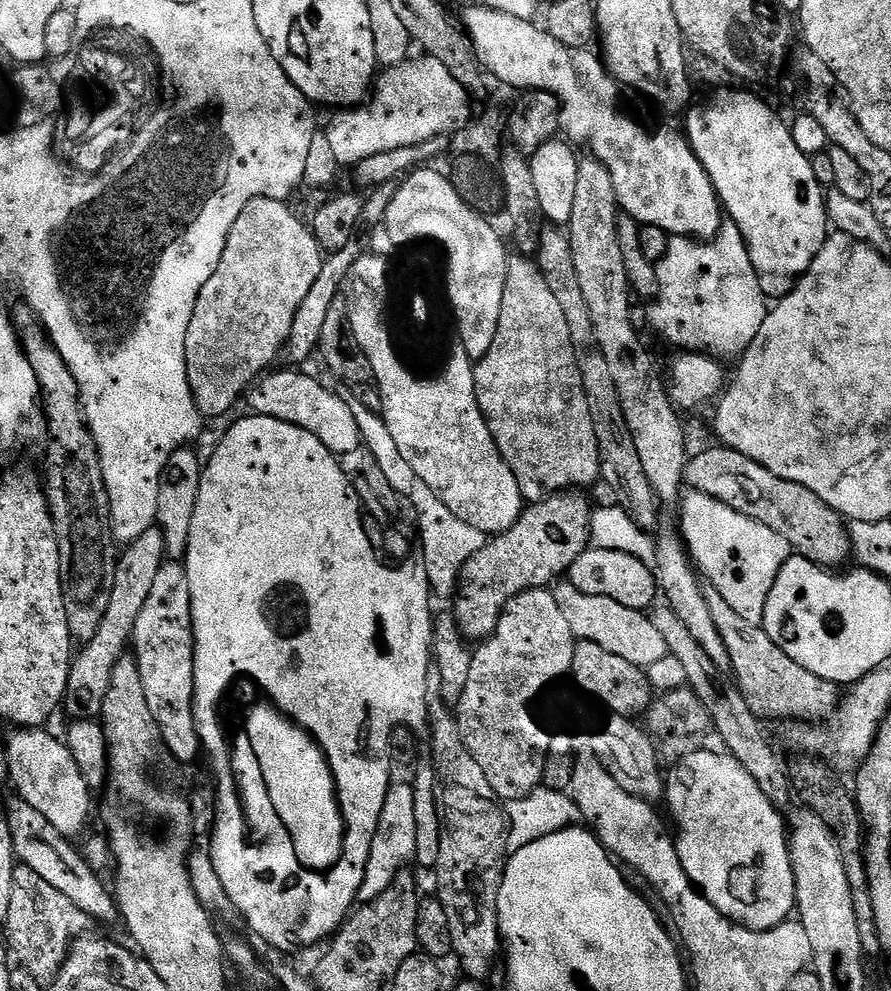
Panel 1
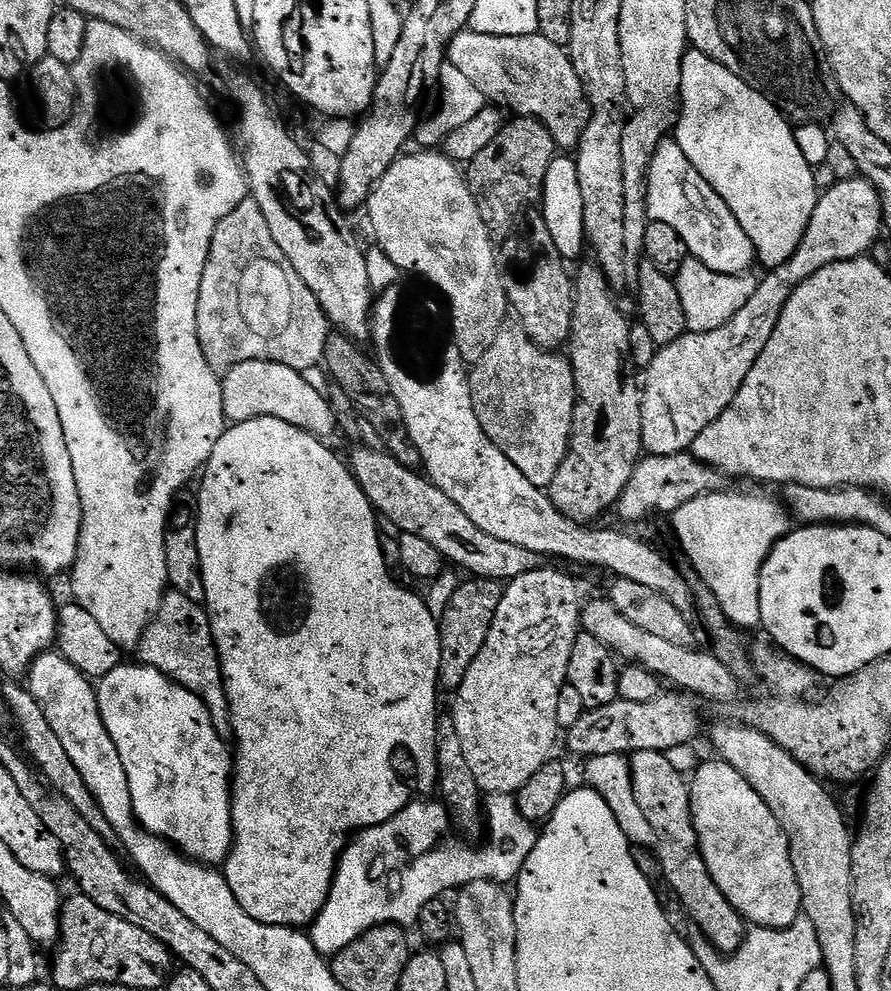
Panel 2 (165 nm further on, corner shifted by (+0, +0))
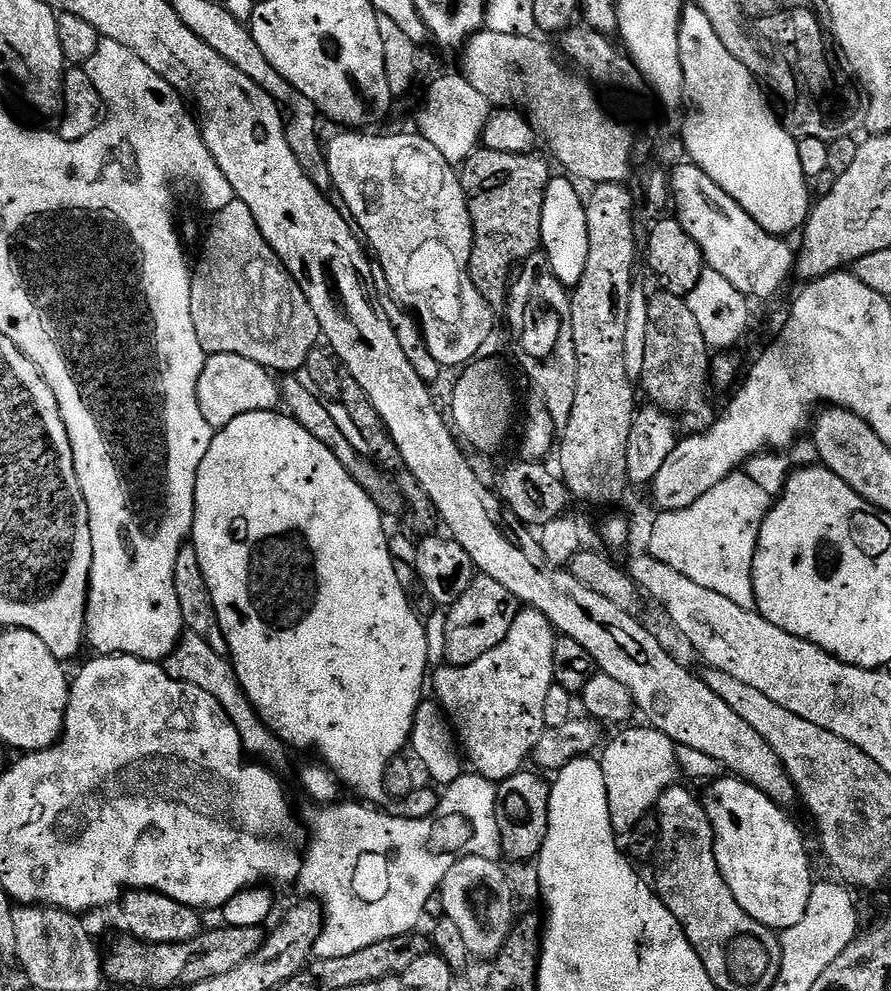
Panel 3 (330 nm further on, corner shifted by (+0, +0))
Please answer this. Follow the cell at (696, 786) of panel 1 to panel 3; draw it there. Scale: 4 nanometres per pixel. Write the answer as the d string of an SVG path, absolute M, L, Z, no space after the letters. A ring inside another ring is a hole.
M731 774L721 775L702 792L702 803L716 835L716 861L730 894L738 906L762 926L783 930L798 926L810 894L814 877L808 861L808 848L800 828L762 790Z

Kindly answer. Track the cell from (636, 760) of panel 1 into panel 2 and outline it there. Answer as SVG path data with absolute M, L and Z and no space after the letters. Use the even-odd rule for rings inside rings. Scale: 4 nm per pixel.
M662 752L631 753L630 765L632 767L634 798L638 798L638 807L642 809L642 815L646 817L646 822L650 822L650 830L654 830L656 835L654 844L656 860L660 863L660 872L664 875L669 890L676 895L676 900L684 907L685 914L696 923L695 931L703 936L717 952L721 954L735 952L745 938L746 921L744 917L736 913L734 906L730 906L730 902L726 902L722 890L718 890L718 886L714 886L714 880L710 878L704 860L700 857L696 831L692 825L692 807L688 798L689 781L686 779L685 773L674 770L674 766L670 766L670 762L666 762Z

